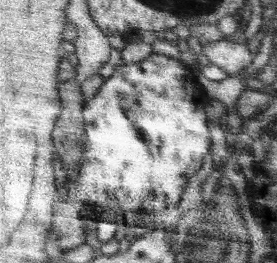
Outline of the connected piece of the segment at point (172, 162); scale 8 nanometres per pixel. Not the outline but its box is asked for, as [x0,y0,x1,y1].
[65,53,212,213]

